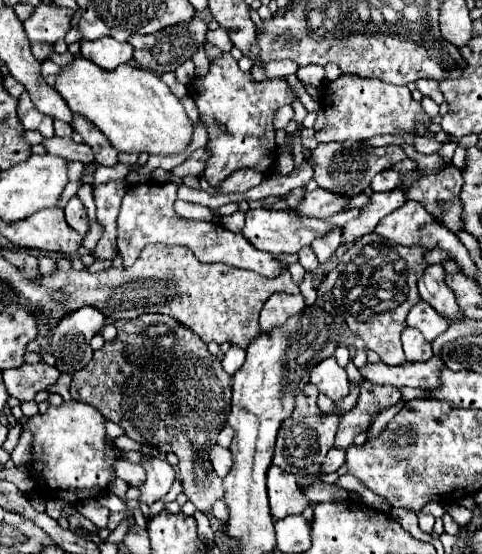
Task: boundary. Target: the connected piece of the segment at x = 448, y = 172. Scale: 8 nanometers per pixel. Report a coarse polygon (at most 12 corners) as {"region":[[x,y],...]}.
{"region":[[462,173],[402,175],[406,197],[448,231],[464,229]]}

